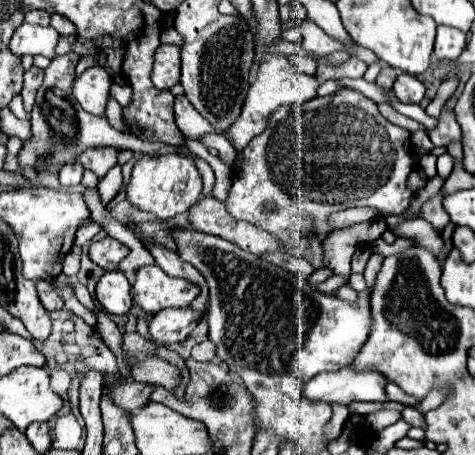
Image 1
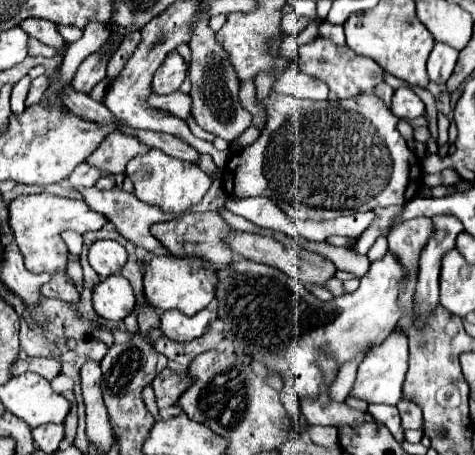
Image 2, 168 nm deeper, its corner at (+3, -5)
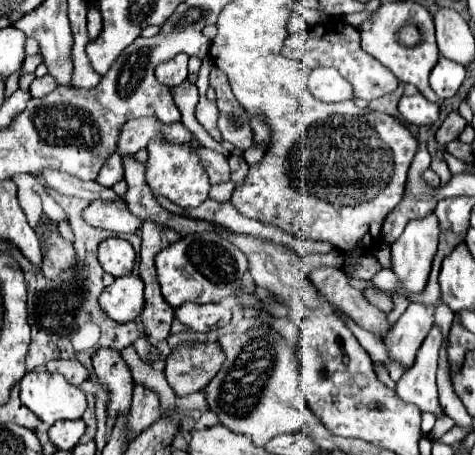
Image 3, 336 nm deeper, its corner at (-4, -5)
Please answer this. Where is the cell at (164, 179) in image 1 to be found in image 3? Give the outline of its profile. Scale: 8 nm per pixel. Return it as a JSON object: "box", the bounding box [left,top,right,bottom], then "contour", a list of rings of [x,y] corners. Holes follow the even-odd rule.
{"box":[145,139,211,207],"contour":[[[153,139],[147,145],[147,153],[149,153],[149,159],[145,163],[145,179],[147,179],[147,185],[155,193],[159,193],[159,195],[171,199],[173,203],[177,203],[179,207],[197,207],[197,205],[201,205],[207,199],[209,189],[211,189],[211,183],[209,183],[207,173],[199,165],[197,155],[191,153],[191,151],[193,149],[187,147],[187,145],[163,143],[159,139]]]}

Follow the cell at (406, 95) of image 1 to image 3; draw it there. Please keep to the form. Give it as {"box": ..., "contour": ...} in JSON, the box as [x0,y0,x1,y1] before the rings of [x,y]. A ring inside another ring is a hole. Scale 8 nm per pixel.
{"box":[399,93,439,125],"contour":[[[415,93],[411,97],[403,95],[399,99],[399,113],[407,123],[415,125],[429,125],[437,121],[439,117],[439,107],[431,101],[427,101],[421,93]]]}

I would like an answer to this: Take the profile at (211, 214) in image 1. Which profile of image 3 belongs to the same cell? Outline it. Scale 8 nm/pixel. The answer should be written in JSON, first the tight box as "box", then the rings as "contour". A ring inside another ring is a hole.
{"box":[309,267,387,333],"contour":[[[317,267],[313,273],[309,273],[311,283],[319,293],[323,293],[331,305],[339,307],[343,313],[347,313],[355,323],[359,323],[367,331],[387,333],[387,315],[379,311],[375,305],[371,305],[361,291],[353,289],[349,285],[349,277],[343,273],[343,269],[337,267]]]}

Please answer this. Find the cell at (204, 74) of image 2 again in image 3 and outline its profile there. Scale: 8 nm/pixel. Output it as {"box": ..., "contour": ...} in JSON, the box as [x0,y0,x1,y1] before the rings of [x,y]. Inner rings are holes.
{"box":[209,69,253,149],"contour":[[[211,69],[209,85],[217,93],[217,107],[221,115],[217,121],[217,129],[221,137],[239,149],[249,149],[253,145],[253,131],[249,127],[249,115],[235,99],[225,73],[221,73],[221,69]]]}

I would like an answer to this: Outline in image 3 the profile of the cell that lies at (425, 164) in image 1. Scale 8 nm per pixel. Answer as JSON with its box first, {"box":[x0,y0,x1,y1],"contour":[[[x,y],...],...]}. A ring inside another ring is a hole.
{"box":[357,1,443,105],"contour":[[[393,1],[393,3],[383,3],[369,19],[365,19],[361,25],[357,25],[357,31],[361,33],[361,49],[369,55],[373,55],[377,61],[381,61],[387,69],[393,71],[393,75],[403,81],[415,85],[429,101],[443,105],[443,101],[435,95],[435,91],[429,85],[429,73],[435,67],[439,59],[437,43],[435,43],[435,29],[433,29],[433,17],[431,13],[415,3],[415,1]],[[413,25],[419,29],[419,41],[413,47],[405,47],[399,39],[401,29]]]}

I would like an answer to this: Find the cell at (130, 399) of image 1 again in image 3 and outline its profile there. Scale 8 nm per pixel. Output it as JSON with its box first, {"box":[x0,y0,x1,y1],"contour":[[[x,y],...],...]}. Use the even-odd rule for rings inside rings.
{"box":[165,343,223,397],"contour":[[[219,343],[183,345],[175,349],[165,363],[165,377],[177,397],[203,391],[223,365]]]}

